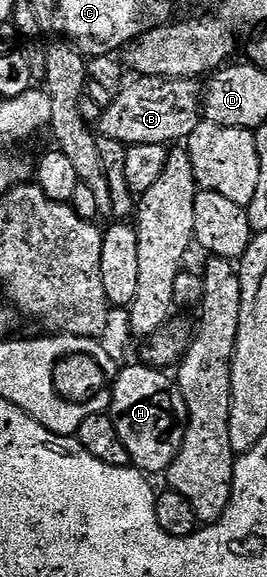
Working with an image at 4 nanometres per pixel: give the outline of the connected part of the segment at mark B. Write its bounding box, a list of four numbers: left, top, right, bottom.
[98,76,202,146]

